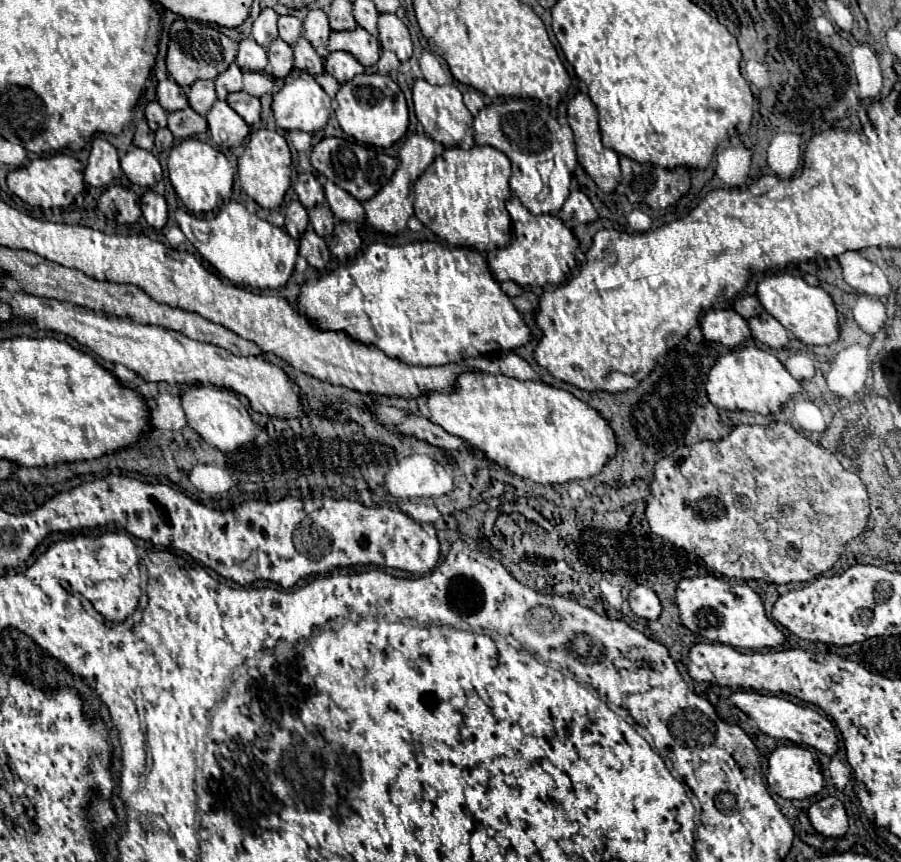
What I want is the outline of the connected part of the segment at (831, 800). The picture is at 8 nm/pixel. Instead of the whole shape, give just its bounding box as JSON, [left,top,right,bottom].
[808,797,848,837]

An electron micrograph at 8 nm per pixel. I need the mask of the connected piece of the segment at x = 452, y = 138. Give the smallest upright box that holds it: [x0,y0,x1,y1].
[412,79,474,149]

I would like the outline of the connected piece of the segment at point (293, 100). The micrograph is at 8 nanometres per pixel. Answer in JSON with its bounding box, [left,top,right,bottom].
[272,77,332,133]

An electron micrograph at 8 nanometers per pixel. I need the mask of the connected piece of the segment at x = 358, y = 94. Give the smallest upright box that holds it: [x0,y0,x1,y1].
[336,75,408,147]

